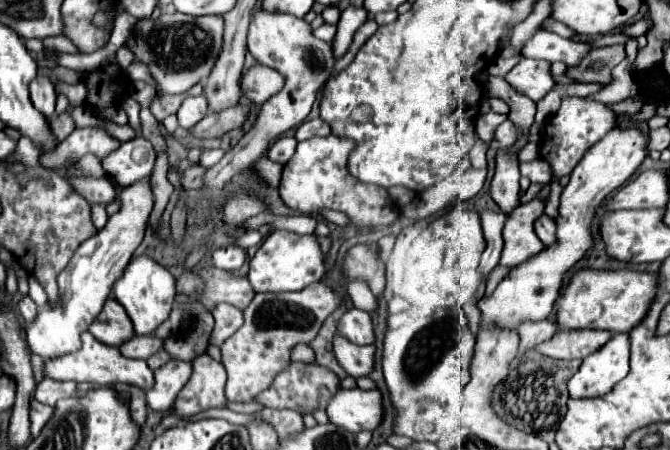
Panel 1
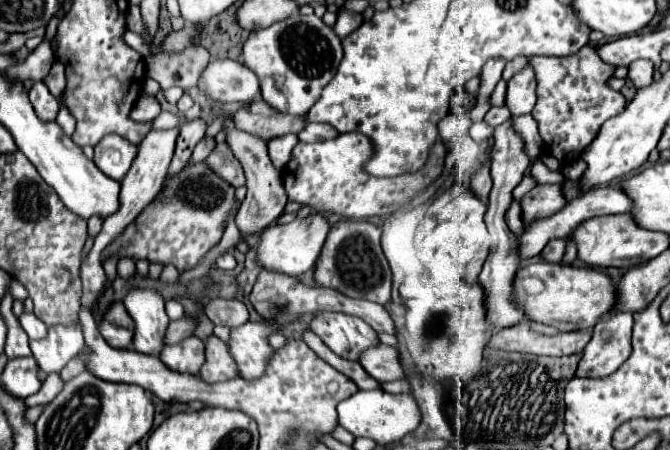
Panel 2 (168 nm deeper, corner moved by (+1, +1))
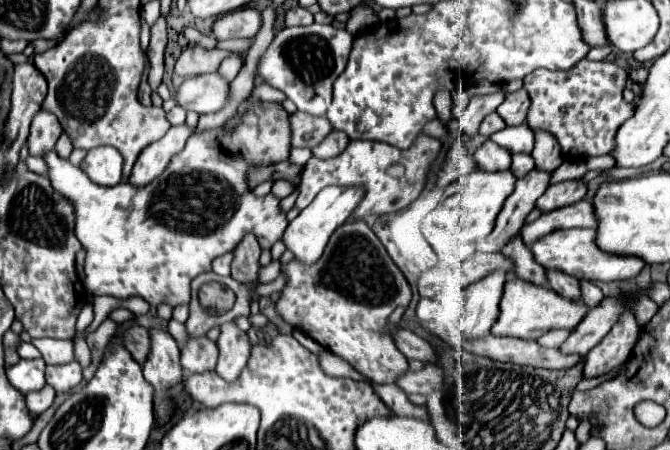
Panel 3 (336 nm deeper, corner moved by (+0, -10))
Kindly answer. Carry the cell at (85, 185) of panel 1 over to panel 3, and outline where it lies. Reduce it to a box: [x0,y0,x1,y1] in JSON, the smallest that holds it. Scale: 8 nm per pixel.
[40,103,290,307]

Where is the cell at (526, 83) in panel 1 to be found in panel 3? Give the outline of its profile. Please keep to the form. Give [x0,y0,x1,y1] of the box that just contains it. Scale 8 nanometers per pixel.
[498,87,530,125]

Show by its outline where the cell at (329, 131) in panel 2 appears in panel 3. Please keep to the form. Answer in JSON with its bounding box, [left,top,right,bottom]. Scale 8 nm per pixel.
[312,131,350,159]

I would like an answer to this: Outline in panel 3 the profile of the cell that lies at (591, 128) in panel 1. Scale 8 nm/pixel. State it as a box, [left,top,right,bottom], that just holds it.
[524,59,634,157]

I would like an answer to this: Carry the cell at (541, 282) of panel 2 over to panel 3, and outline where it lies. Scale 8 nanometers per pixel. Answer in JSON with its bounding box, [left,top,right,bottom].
[492,279,588,339]

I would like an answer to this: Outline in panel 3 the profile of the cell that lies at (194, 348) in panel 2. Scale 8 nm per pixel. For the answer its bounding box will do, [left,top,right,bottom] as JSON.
[180,337,218,375]

